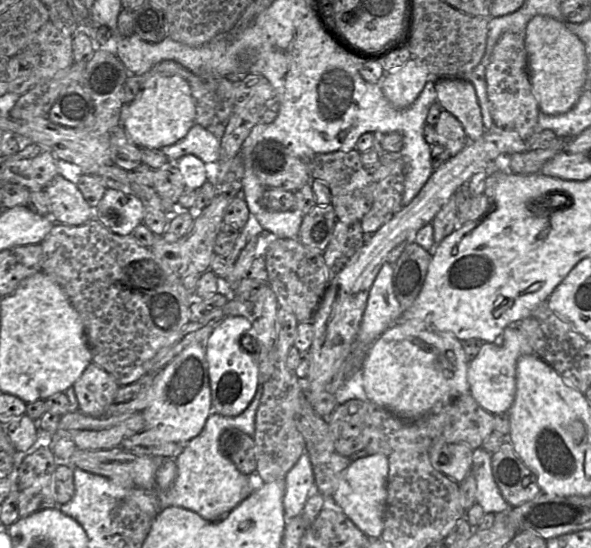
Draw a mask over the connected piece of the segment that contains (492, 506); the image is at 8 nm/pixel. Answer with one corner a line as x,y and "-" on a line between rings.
482,446
473,450
472,474
476,480
476,502
481,505
484,513
501,513
511,506
503,498
497,486
491,465
492,455

